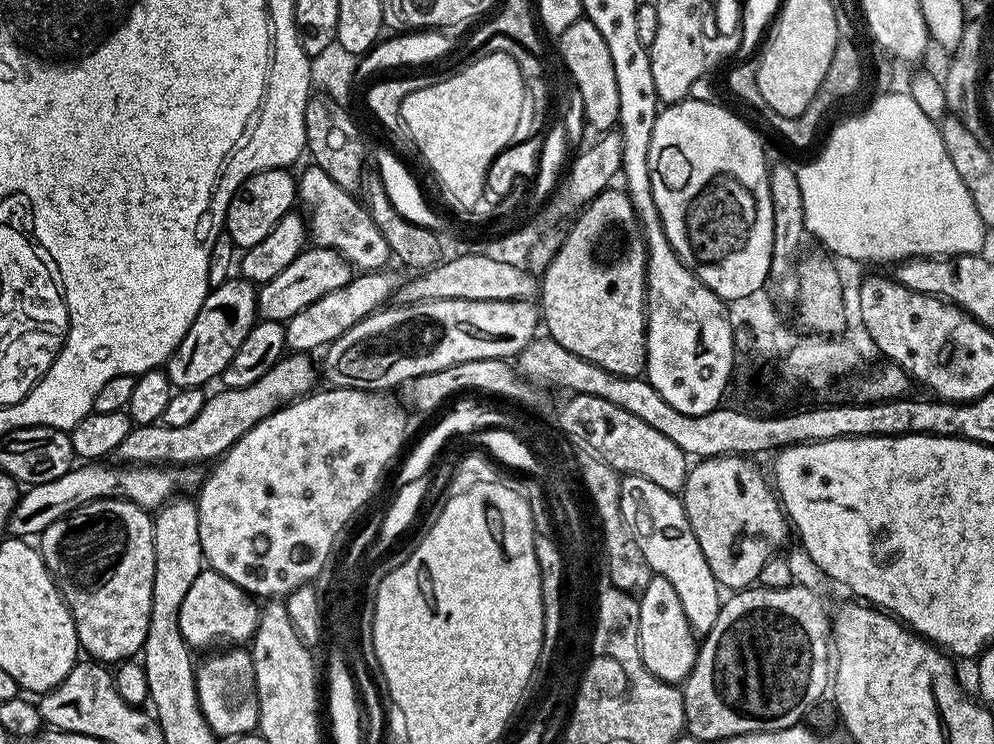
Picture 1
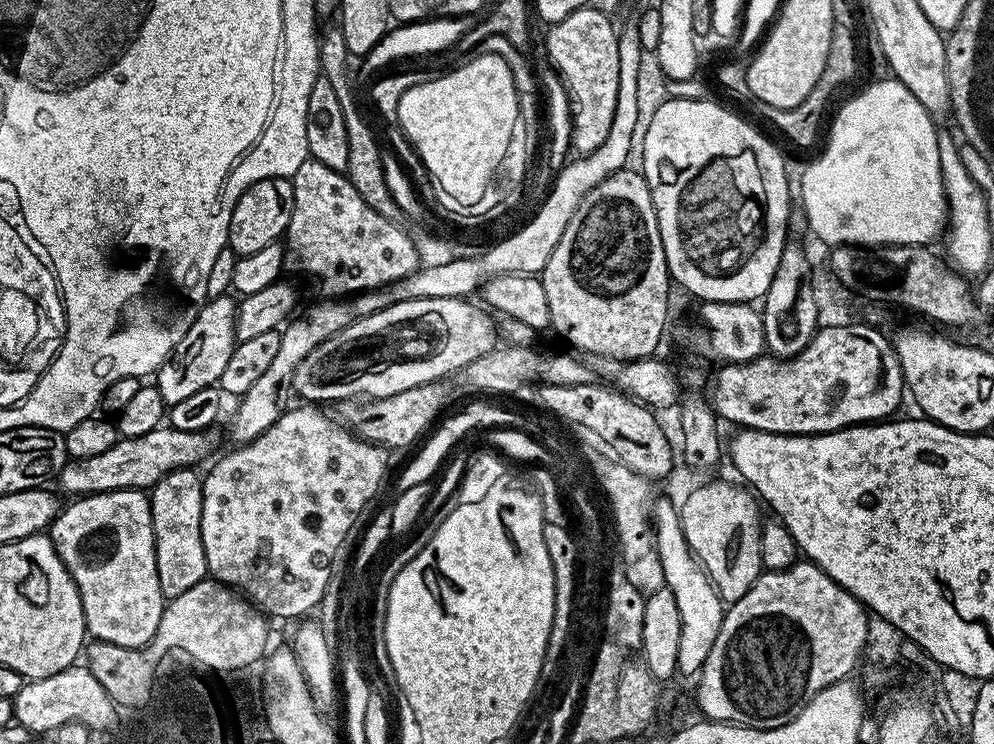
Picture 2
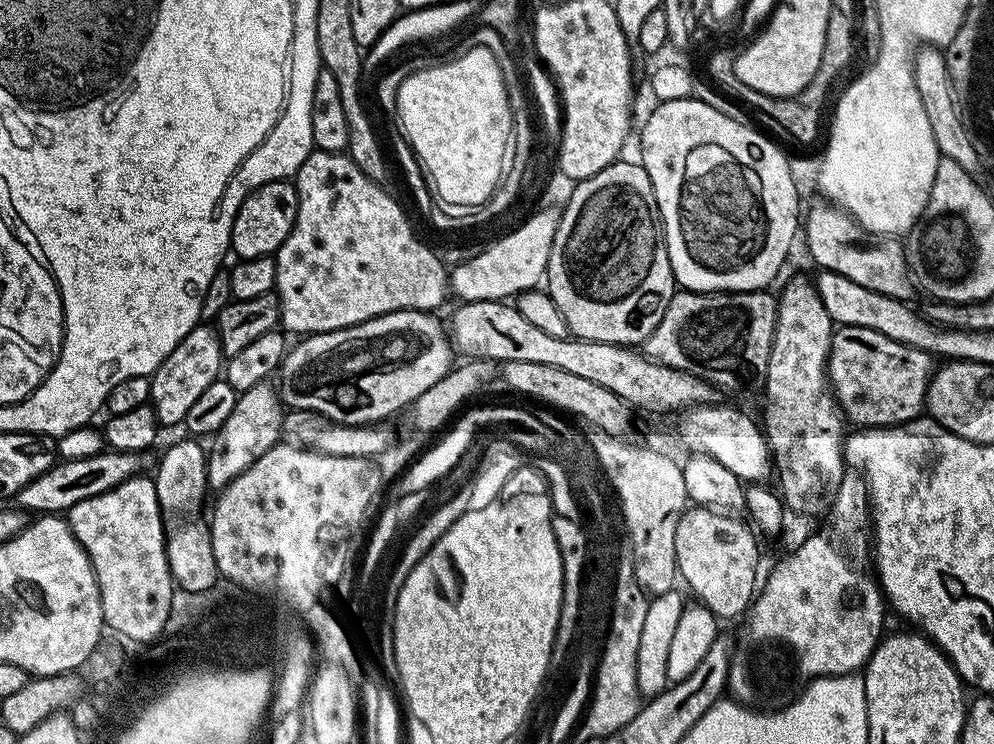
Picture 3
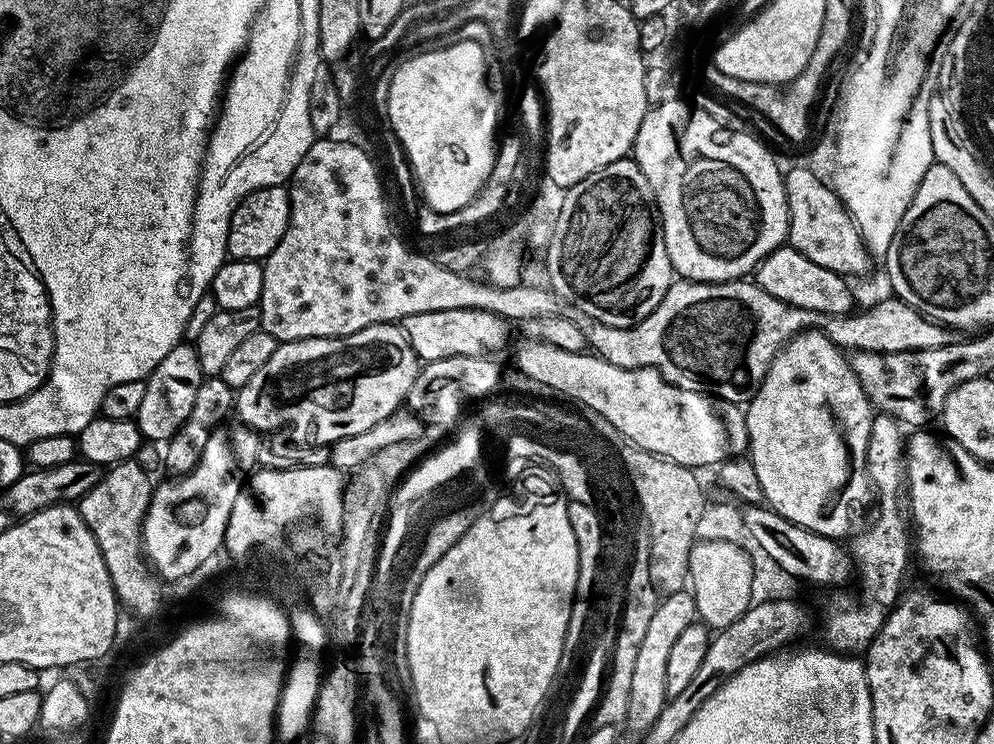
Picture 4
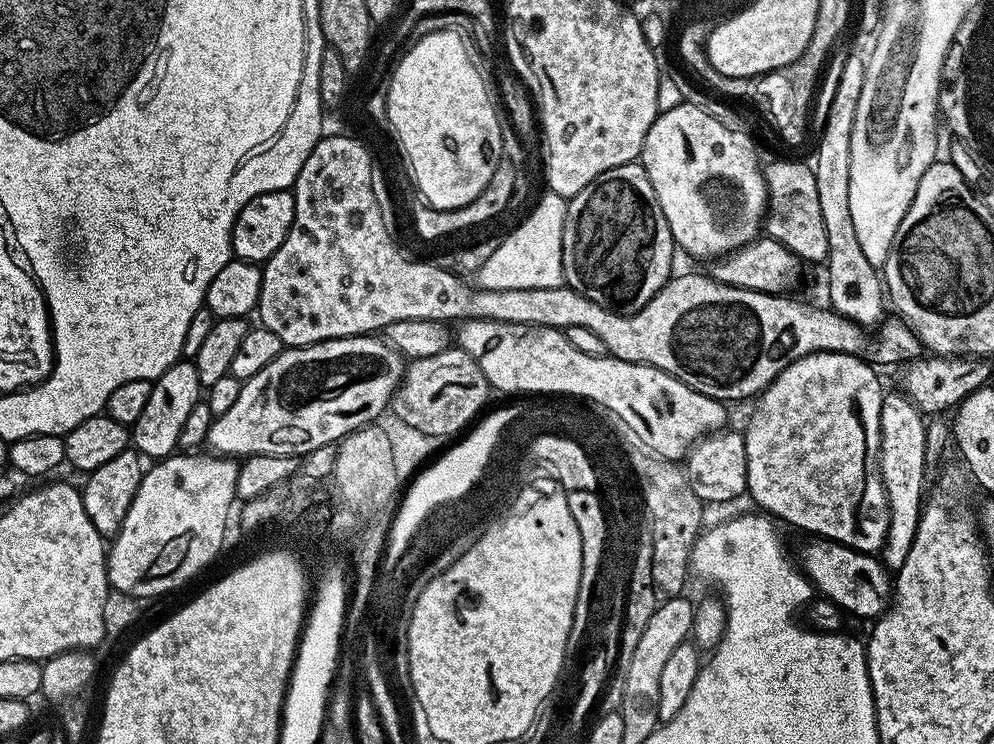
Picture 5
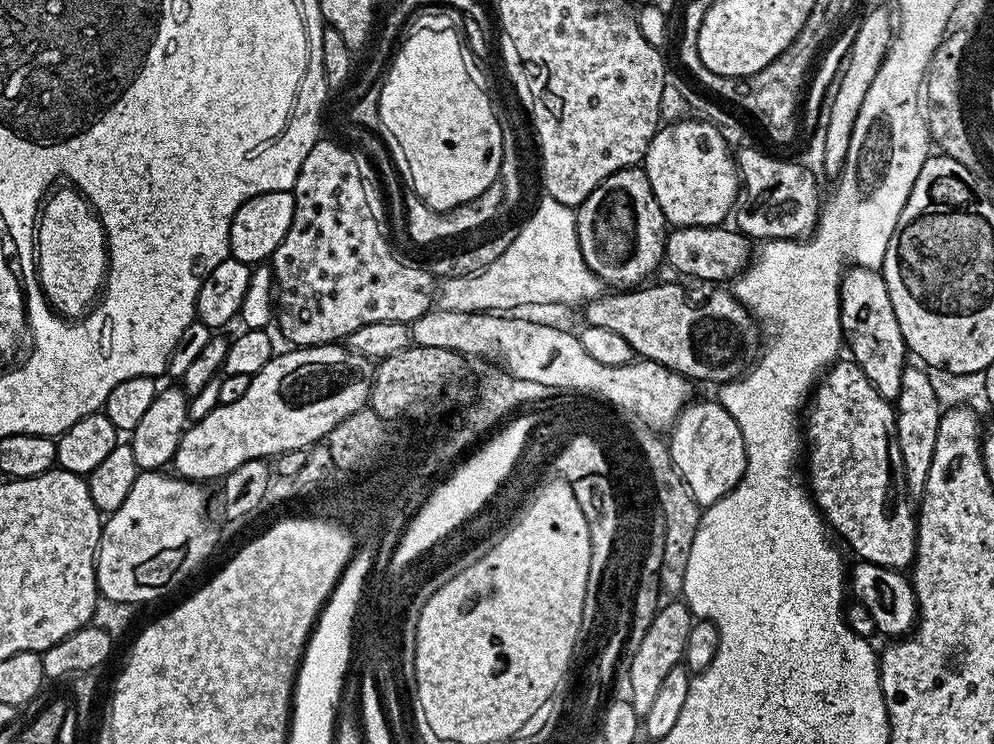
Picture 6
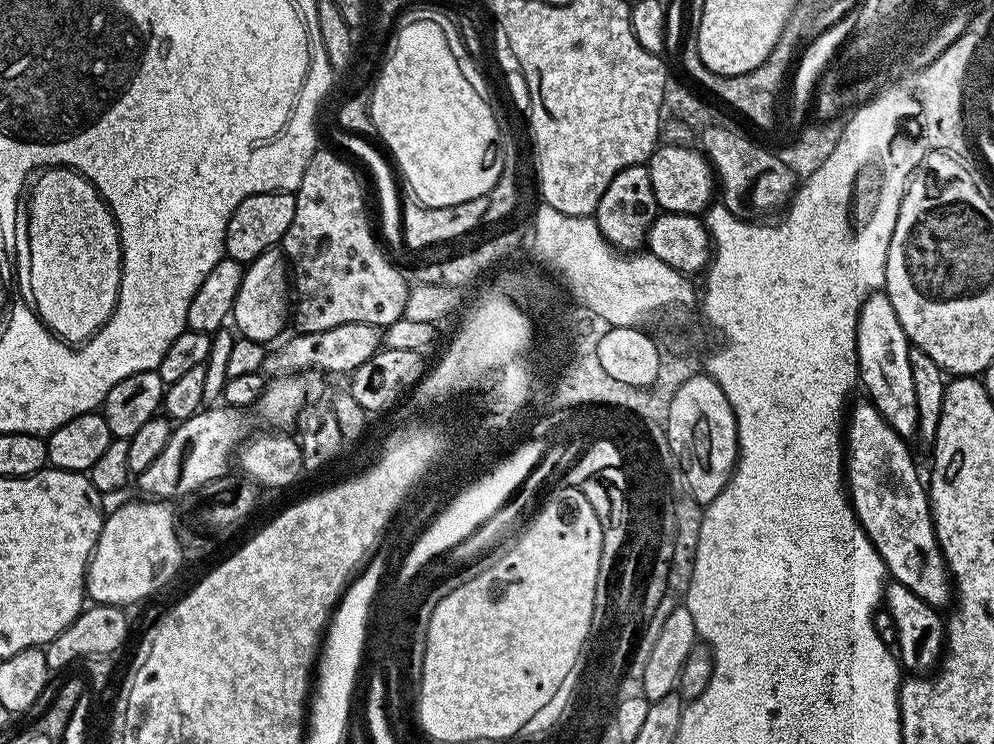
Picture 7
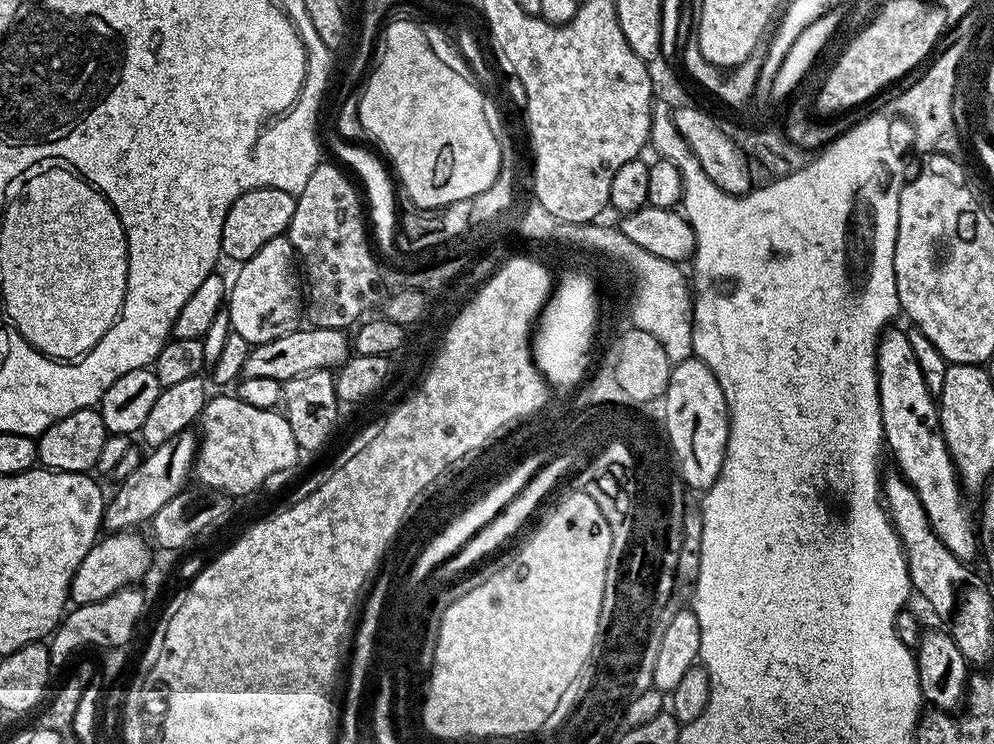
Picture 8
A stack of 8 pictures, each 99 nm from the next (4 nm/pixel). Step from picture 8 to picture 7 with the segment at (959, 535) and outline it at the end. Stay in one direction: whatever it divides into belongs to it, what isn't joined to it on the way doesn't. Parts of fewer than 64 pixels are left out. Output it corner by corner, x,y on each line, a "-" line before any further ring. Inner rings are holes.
881,290
866,298
858,314
856,353
860,367
859,383
868,391
867,399
882,414
882,418
899,436
917,435
918,402
914,398
914,374
910,374
910,341
890,306
888,293

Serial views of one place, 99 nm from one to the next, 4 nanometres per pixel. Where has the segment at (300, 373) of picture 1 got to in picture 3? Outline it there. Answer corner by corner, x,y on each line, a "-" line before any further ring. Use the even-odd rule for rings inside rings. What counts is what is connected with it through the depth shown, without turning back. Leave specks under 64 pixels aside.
105,450
94,454
94,458
78,458
77,460
60,460
50,470
38,474
18,493
18,504
25,513
31,514
64,514
78,502
86,502
86,498
94,498
98,494
106,494
114,490
122,482
132,476
141,475
141,453
114,452

